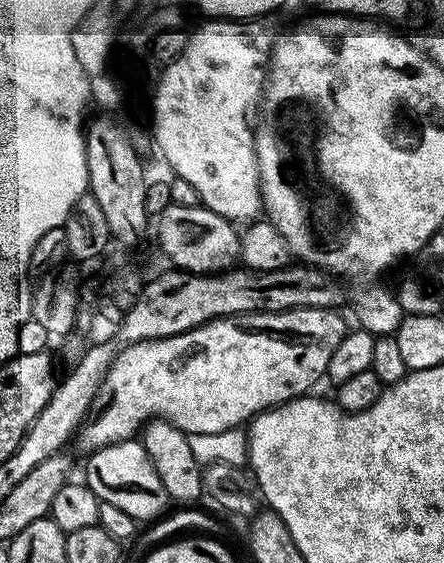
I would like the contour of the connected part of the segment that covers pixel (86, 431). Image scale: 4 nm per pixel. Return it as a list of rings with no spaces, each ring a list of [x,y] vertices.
[[[298,307],[294,311],[259,311],[248,315],[236,315],[225,319],[214,319],[210,323],[204,324],[191,331],[185,331],[179,335],[173,335],[167,339],[141,339],[138,343],[131,343],[123,346],[115,354],[112,365],[106,371],[104,381],[94,398],[93,408],[82,425],[76,432],[76,444],[85,453],[99,451],[102,447],[107,447],[113,443],[123,443],[126,439],[134,439],[151,422],[151,420],[166,420],[173,427],[179,427],[187,435],[196,433],[224,433],[233,427],[242,427],[249,424],[254,416],[269,411],[271,407],[281,407],[283,403],[288,403],[307,394],[306,391],[319,378],[326,374],[326,366],[330,360],[330,354],[335,351],[336,345],[346,336],[348,324],[338,316],[339,312],[325,307]]]

